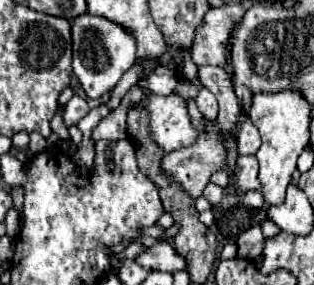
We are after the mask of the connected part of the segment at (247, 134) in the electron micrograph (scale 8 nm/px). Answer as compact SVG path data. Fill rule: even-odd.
M247 118L243 120L243 126L241 126L241 132L237 136L237 150L239 154L255 154L261 146L261 136L259 136L259 130L253 126L253 122Z

